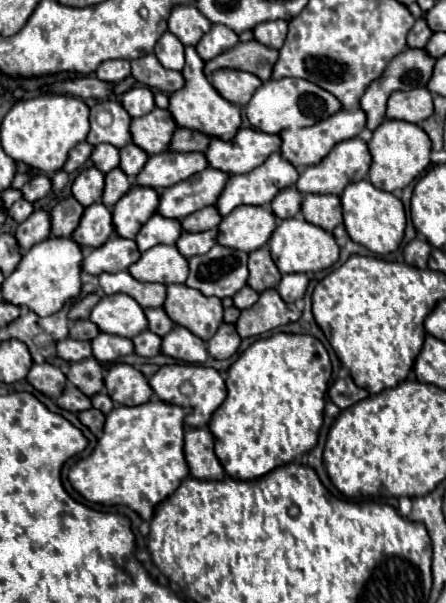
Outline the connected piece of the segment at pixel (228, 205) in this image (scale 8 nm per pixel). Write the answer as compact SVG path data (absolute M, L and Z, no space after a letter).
M272 153L260 167L246 175L230 175L216 209L226 217L238 205L270 205L278 189L286 189L298 181L298 171L278 153Z

